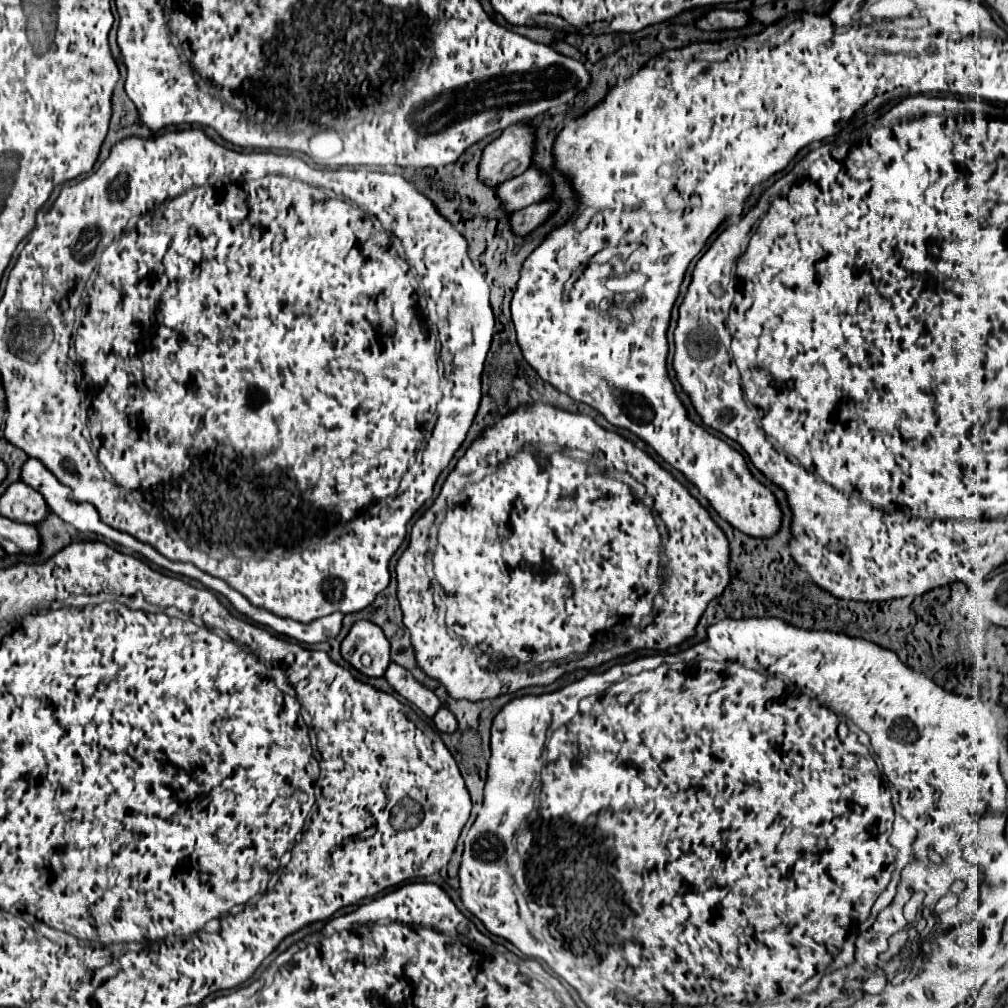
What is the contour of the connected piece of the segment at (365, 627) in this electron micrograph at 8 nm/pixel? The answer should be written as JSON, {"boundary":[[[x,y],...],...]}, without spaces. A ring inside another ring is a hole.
{"boundary":[[[356,621],[350,633],[346,635],[346,639],[342,641],[340,649],[342,649],[342,657],[368,677],[382,677],[390,663],[390,643],[384,631],[372,621]],[[352,647],[356,647],[354,653],[350,653]],[[364,653],[372,657],[370,667],[364,667],[360,663],[360,657]]]}

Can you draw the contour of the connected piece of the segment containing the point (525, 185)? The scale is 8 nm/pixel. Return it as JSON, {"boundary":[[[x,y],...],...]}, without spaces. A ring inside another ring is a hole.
{"boundary":[[[530,167],[518,177],[512,177],[496,187],[496,197],[506,213],[514,213],[532,203],[542,201],[550,193],[550,181],[538,169]]]}

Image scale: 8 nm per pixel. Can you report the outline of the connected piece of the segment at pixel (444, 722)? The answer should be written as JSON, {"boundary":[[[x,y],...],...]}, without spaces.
{"boundary":[[[442,705],[436,713],[434,713],[434,717],[432,717],[432,721],[434,721],[434,725],[440,729],[440,731],[446,731],[446,733],[452,733],[452,731],[456,731],[456,717],[452,717],[452,713]]]}

